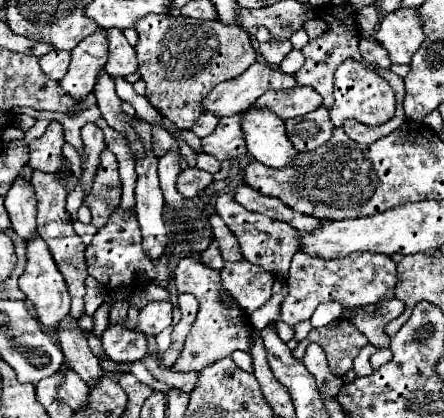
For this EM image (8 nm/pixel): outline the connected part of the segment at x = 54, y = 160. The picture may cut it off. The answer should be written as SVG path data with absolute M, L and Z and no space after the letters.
M50 122L44 136L32 140L30 146L30 162L32 170L40 172L56 172L62 166L62 146L64 146L64 130L60 122Z

